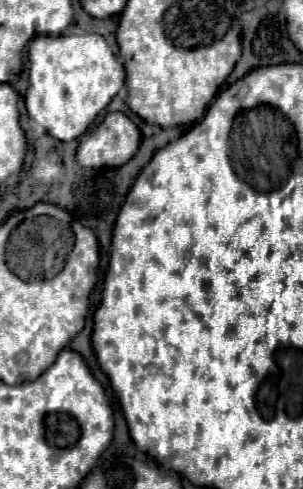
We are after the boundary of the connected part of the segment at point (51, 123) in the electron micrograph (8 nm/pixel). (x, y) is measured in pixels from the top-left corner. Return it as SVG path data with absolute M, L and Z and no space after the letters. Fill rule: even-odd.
M96 33L84 35L58 35L58 37L36 37L28 49L30 59L30 87L26 91L26 109L30 117L48 129L48 133L60 141L74 141L80 137L96 119L96 115L108 107L114 95L124 85L124 67L108 47L106 39Z

